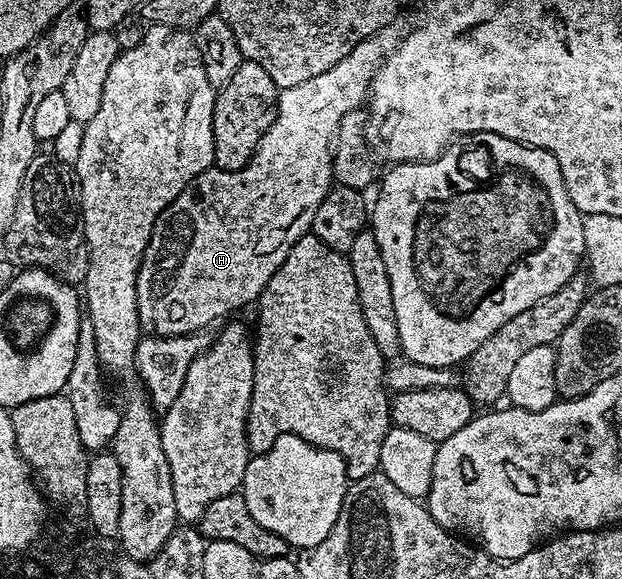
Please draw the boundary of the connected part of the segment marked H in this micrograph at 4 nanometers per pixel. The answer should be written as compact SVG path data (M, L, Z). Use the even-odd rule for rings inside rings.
M395 26L381 29L377 34L365 38L365 42L353 46L351 53L345 58L341 58L341 62L337 62L337 66L331 67L330 70L325 70L325 74L317 74L317 78L309 78L309 82L301 82L297 86L289 86L282 89L279 93L279 105L277 106L277 114L273 118L273 126L269 126L269 130L265 130L257 150L251 155L251 161L236 172L226 172L212 166L206 172L200 174L189 186L185 186L185 190L181 190L181 194L177 194L177 198L173 198L173 202L161 213L153 226L153 234L149 238L149 246L145 246L145 254L141 258L141 266L137 274L137 310L139 311L139 326L144 333L153 336L190 336L199 334L204 331L202 328L209 327L214 320L220 319L219 321L222 321L227 318L222 318L222 316L227 316L230 312L235 312L238 308L245 307L246 304L254 305L258 301L259 295L263 293L265 286L269 282L269 278L273 278L273 274L279 269L281 262L285 262L289 250L293 250L293 246L302 236L311 232L313 214L317 214L317 206L321 206L321 202L333 187L331 157L339 127L350 112L360 111L366 105L375 71L382 66L383 61L391 55L391 51L399 44L401 32L398 32L397 29L398 27Z

